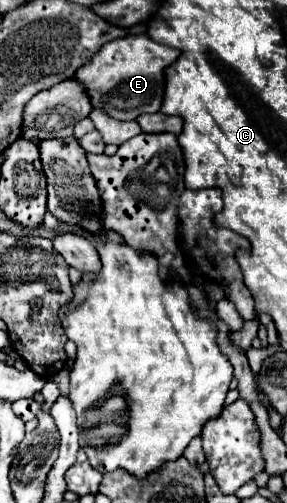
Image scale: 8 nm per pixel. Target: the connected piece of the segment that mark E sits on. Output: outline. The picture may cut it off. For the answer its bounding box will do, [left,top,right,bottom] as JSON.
[74,34,180,120]

